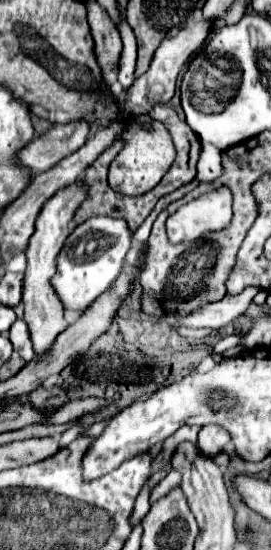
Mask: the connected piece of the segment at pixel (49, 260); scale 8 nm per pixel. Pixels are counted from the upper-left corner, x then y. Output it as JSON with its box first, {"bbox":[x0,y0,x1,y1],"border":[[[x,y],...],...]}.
{"bbox":[22,181,86,357],"border":[[[76,181],[74,185],[68,185],[68,187],[60,189],[40,211],[40,215],[36,219],[36,231],[30,237],[30,245],[28,245],[28,251],[26,251],[28,269],[26,269],[26,275],[24,275],[22,303],[24,303],[24,321],[28,325],[36,357],[46,355],[52,349],[56,337],[68,327],[68,321],[64,319],[64,307],[58,301],[56,291],[50,285],[50,279],[56,273],[56,257],[58,257],[66,237],[74,229],[72,213],[80,207],[84,197],[86,197],[86,189],[84,189],[82,181]]]}

